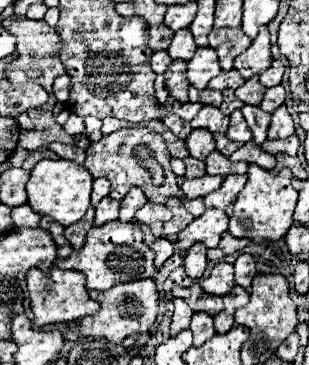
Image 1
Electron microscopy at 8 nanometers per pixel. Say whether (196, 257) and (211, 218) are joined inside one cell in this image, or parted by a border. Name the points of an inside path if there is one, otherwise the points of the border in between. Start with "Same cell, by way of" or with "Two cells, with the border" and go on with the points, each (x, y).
Two cells, with the border (188, 251), (188, 249), (191, 249), (196, 243), (203, 243), (207, 248)

